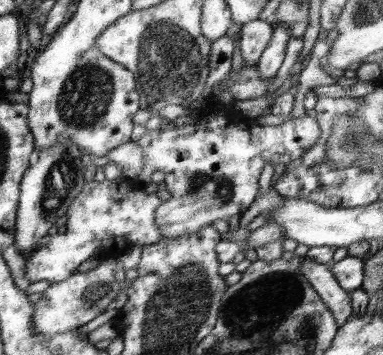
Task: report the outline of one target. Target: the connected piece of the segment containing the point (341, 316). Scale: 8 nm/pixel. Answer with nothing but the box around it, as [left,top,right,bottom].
[302,258,353,327]

